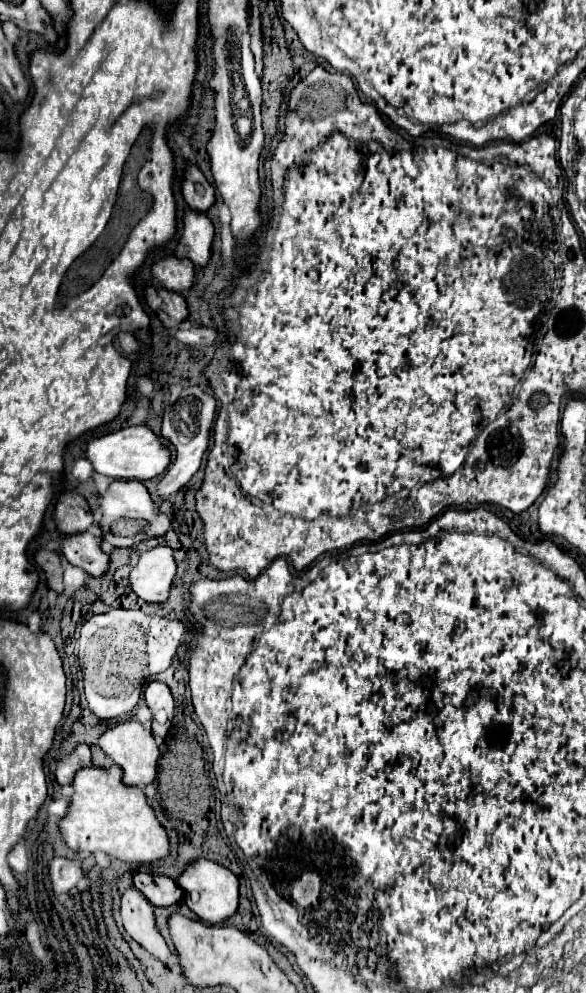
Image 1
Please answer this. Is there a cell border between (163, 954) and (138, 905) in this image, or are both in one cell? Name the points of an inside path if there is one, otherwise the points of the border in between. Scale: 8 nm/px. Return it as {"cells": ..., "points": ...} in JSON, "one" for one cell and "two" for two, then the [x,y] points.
{"cells":"one","points":[[145,928]]}

